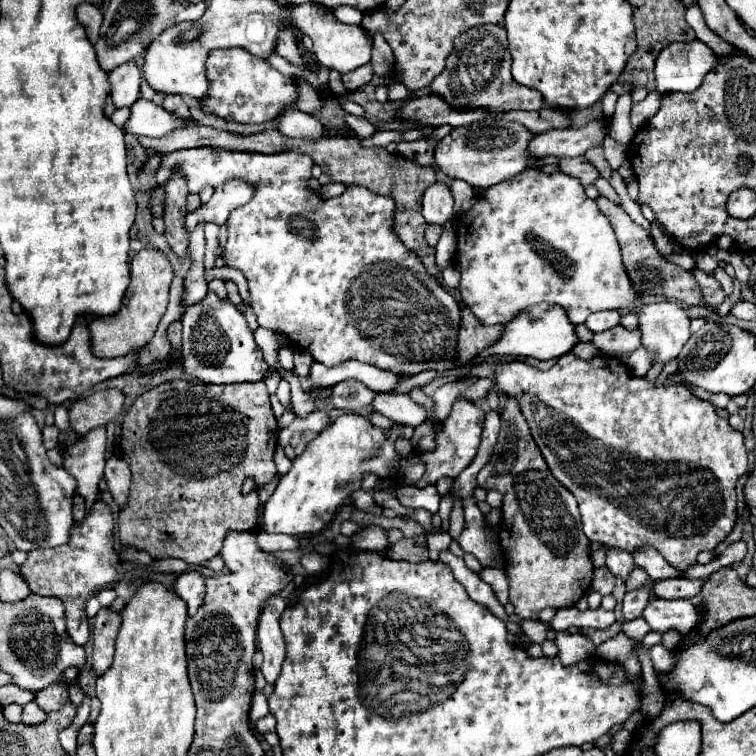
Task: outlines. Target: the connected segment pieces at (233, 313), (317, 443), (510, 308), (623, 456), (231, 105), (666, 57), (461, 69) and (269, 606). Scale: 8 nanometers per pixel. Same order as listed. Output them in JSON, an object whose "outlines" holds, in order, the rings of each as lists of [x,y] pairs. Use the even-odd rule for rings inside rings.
{"outlines":[[[[214,292],[204,302],[190,306],[182,316],[182,370],[206,384],[260,382],[270,366],[262,358],[244,314],[230,300],[220,300]]],[[[342,414],[334,424],[320,432],[306,450],[294,458],[288,474],[280,478],[280,484],[272,498],[262,508],[264,532],[280,534],[316,534],[336,514],[336,510],[356,492],[366,472],[374,472],[382,478],[392,476],[398,470],[398,454],[394,442],[398,436],[412,438],[414,428],[394,426],[390,430],[378,430],[366,418],[356,414]]],[[[524,170],[516,178],[504,180],[496,186],[478,194],[472,210],[458,214],[454,222],[456,230],[456,258],[454,264],[460,268],[460,294],[472,314],[480,324],[504,324],[510,322],[518,310],[524,310],[538,302],[558,304],[568,312],[568,318],[576,324],[584,324],[584,320],[592,312],[600,310],[632,310],[638,316],[638,328],[642,332],[642,344],[656,354],[656,362],[670,362],[680,354],[684,344],[690,338],[690,318],[682,306],[674,304],[644,304],[638,300],[638,290],[632,286],[630,276],[620,258],[620,246],[616,234],[612,230],[610,220],[600,212],[596,202],[586,196],[584,186],[564,174],[564,172],[542,172],[542,170]],[[528,234],[538,238],[542,244],[552,244],[552,254],[564,254],[562,262],[550,262],[550,258],[538,254],[528,242]],[[558,266],[570,268],[568,274],[560,272]]],[[[572,352],[564,354],[562,358],[558,358],[558,362],[542,372],[536,370],[520,360],[508,362],[508,364],[498,364],[496,368],[496,384],[510,396],[514,396],[520,402],[522,414],[532,430],[532,436],[544,456],[544,460],[548,462],[550,472],[556,476],[556,480],[568,488],[574,498],[578,500],[578,508],[580,508],[580,516],[582,516],[582,530],[588,536],[588,540],[592,542],[600,542],[604,546],[616,546],[620,550],[628,550],[634,552],[642,546],[654,546],[670,566],[678,568],[678,570],[686,570],[688,566],[696,564],[696,556],[702,550],[714,550],[720,542],[726,540],[726,536],[732,532],[734,524],[736,524],[736,480],[748,470],[748,452],[744,446],[744,438],[742,432],[734,430],[728,420],[722,420],[716,416],[714,406],[706,400],[696,398],[692,392],[688,392],[684,386],[674,384],[672,380],[666,382],[648,382],[644,378],[636,378],[628,372],[626,364],[622,360],[610,358],[610,356],[596,356],[592,360],[580,360],[576,358]]],[[[238,46],[212,50],[206,60],[206,78],[210,86],[208,92],[200,98],[202,112],[230,122],[262,124],[278,118],[284,106],[290,106],[298,100],[296,78],[280,74],[264,58],[252,56],[248,50]]],[[[674,42],[656,60],[656,88],[662,94],[694,92],[716,64],[716,54],[704,42]]],[[[500,24],[472,26],[454,38],[454,50],[446,58],[446,68],[430,82],[428,88],[432,94],[444,98],[456,110],[488,110],[488,112],[540,110],[544,106],[542,94],[536,90],[528,90],[526,86],[520,86],[510,74],[510,64],[512,56],[504,26]]],[[[272,596],[260,614],[258,622],[258,648],[264,654],[262,674],[268,684],[274,684],[284,662],[284,636],[280,630],[280,616],[286,610],[286,600]]]]}

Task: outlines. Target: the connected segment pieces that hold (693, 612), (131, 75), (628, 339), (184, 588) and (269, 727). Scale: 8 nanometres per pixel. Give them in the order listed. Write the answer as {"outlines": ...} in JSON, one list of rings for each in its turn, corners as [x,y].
{"outlines":[[[[652,598],[644,610],[644,620],[654,632],[664,634],[668,630],[676,630],[680,636],[686,636],[700,626],[702,614],[690,600]]],[[[134,62],[120,64],[112,74],[108,74],[110,80],[110,98],[116,108],[132,106],[140,98],[140,70]]],[[[616,326],[608,330],[608,334],[594,334],[594,346],[606,354],[614,354],[620,358],[640,346],[640,332],[626,330],[624,326]]],[[[200,572],[180,574],[174,582],[174,594],[186,602],[188,616],[194,616],[204,600],[204,576]]],[[[269,713],[265,717],[258,720],[258,722],[256,723],[256,728],[262,735],[268,732],[275,732],[276,719],[271,713]]]]}

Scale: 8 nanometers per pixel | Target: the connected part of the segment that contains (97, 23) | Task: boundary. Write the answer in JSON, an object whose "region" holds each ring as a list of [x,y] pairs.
{"region":[[[78,4],[76,6],[76,20],[80,22],[80,26],[84,26],[88,40],[94,44],[102,26],[102,12],[94,6],[94,4]]]}

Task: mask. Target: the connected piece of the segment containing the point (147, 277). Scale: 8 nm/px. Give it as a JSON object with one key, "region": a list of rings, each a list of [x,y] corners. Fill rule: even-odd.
{"region":[[[142,250],[132,258],[130,268],[132,268],[132,280],[124,300],[126,304],[122,306],[120,314],[116,314],[114,318],[96,318],[88,326],[92,338],[92,352],[98,358],[118,358],[144,348],[152,340],[158,322],[166,312],[168,290],[174,278],[168,256],[160,250]]]}

